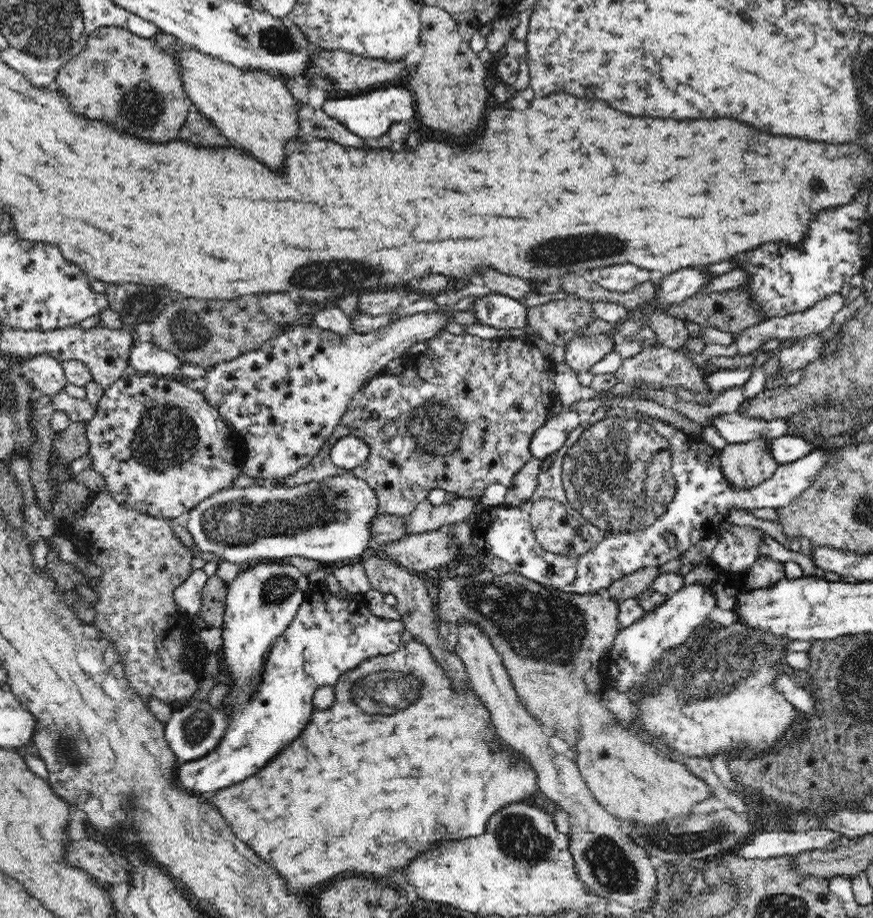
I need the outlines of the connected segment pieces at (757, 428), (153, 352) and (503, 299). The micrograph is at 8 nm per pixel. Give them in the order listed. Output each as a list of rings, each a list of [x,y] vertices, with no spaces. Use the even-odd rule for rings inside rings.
[[[740,411],[714,418],[711,426],[714,426],[714,430],[730,444],[745,443],[758,438],[775,439],[793,435],[793,424],[789,424],[788,420],[752,419],[740,414]]]
[[[136,343],[129,354],[129,365],[140,374],[168,376],[170,378],[184,378],[180,373],[182,362],[167,350],[158,348],[154,343]]]
[[[489,293],[477,296],[471,308],[477,322],[492,328],[524,328],[527,324],[527,306],[508,295]]]

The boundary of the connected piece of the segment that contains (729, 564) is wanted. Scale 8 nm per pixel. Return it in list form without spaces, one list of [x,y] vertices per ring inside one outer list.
[[[724,520],[719,526],[717,545],[714,547],[710,560],[722,569],[722,572],[744,572],[761,554],[762,531],[754,527],[737,526]]]

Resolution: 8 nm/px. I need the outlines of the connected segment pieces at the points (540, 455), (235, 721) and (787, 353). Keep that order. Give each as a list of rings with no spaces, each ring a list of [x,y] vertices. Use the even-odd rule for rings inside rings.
[[[567,408],[562,414],[548,418],[544,426],[535,430],[535,436],[531,440],[531,453],[534,458],[546,462],[550,454],[556,453],[572,432],[584,419],[574,410]]]
[[[318,586],[316,589],[310,589],[306,592],[306,597],[300,604],[293,622],[288,626],[288,629],[284,632],[284,634],[282,634],[279,638],[276,638],[276,641],[272,644],[272,649],[266,658],[266,664],[264,664],[264,668],[262,670],[262,682],[260,682],[258,690],[253,693],[252,698],[249,699],[248,702],[241,703],[239,706],[234,706],[234,708],[232,708],[232,714],[228,714],[228,730],[224,732],[224,736],[222,736],[220,744],[212,750],[212,753],[204,756],[204,758],[185,762],[183,765],[178,766],[176,778],[178,778],[180,787],[186,787],[187,790],[195,791],[196,794],[206,794],[206,792],[216,792],[216,790],[228,788],[228,786],[232,786],[232,784],[236,784],[236,782],[242,782],[242,780],[246,780],[248,776],[256,774],[262,766],[266,766],[266,762],[268,762],[268,760],[272,760],[272,758],[274,758],[280,750],[284,750],[282,746],[288,746],[288,744],[290,744],[296,736],[300,736],[300,732],[306,728],[306,722],[310,720],[310,714],[312,714],[312,708],[314,708],[314,706],[312,706],[312,698],[314,698],[316,690],[319,690],[322,686],[330,686],[333,688],[336,684],[338,684],[340,677],[343,676],[342,674],[356,668],[360,661],[367,661],[370,658],[394,654],[396,653],[396,650],[399,650],[400,646],[403,646],[401,636],[403,632],[406,631],[406,627],[404,627],[402,622],[399,620],[382,619],[378,618],[378,616],[372,616],[372,614],[368,612],[368,608],[366,608],[366,598],[362,596],[362,594],[356,594],[356,596],[354,596],[351,592],[348,593],[350,593],[350,596],[348,596],[350,600],[340,600],[340,598],[334,598],[326,586]]]
[[[817,334],[800,338],[796,343],[781,348],[777,376],[782,386],[794,370],[803,369],[809,362],[821,356],[823,341]]]

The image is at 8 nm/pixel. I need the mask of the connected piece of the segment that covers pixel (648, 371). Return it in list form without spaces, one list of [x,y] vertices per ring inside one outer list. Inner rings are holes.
[[[663,345],[648,346],[634,357],[624,359],[615,372],[619,382],[632,384],[632,380],[642,380],[650,384],[652,389],[666,388],[666,386],[682,386],[694,393],[707,393],[703,378],[706,372],[686,357],[678,349],[668,348]]]

